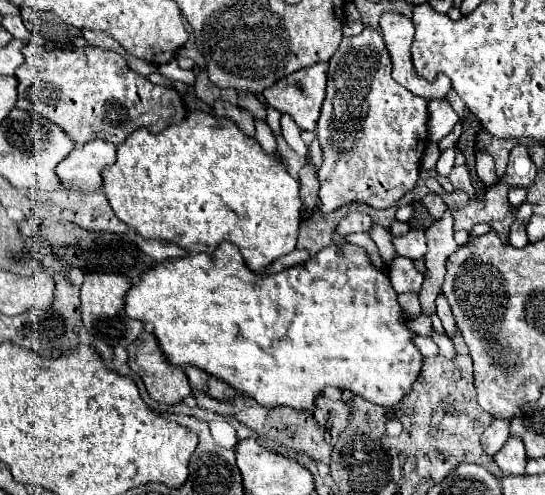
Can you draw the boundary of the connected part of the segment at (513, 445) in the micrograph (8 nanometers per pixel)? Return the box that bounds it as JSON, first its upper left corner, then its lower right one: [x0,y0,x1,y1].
[495,439,527,475]

